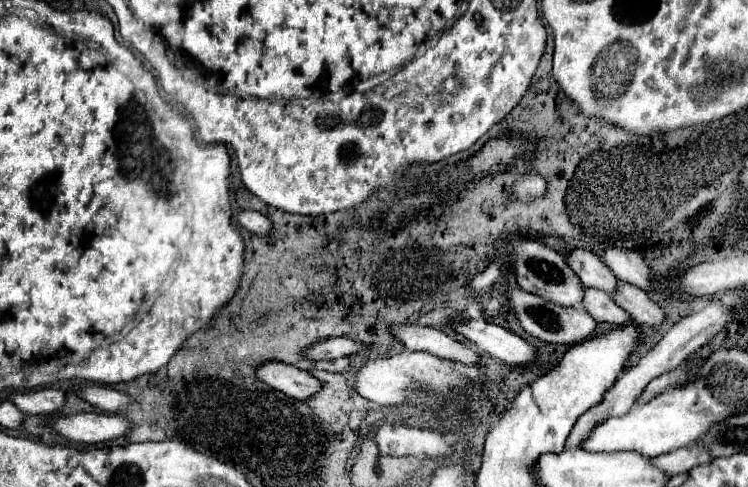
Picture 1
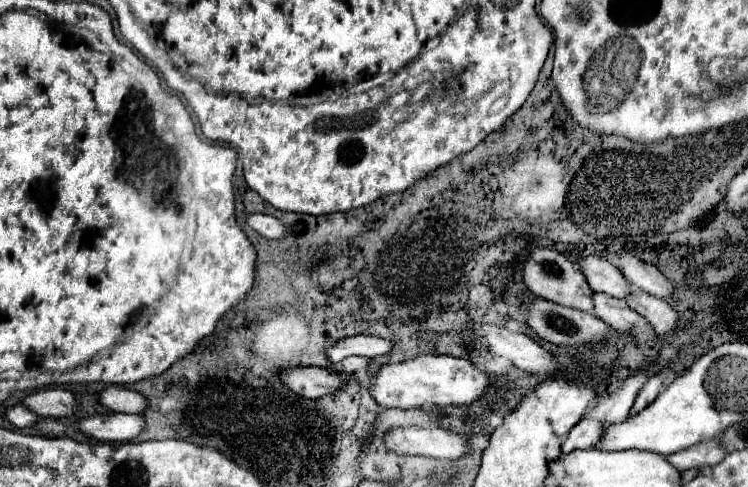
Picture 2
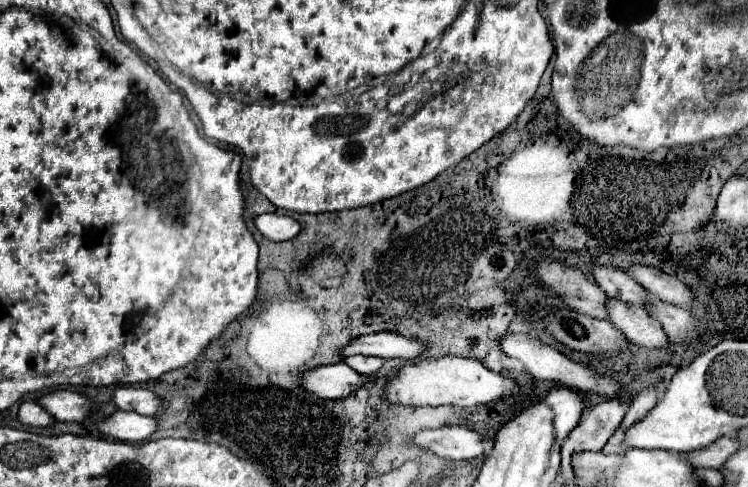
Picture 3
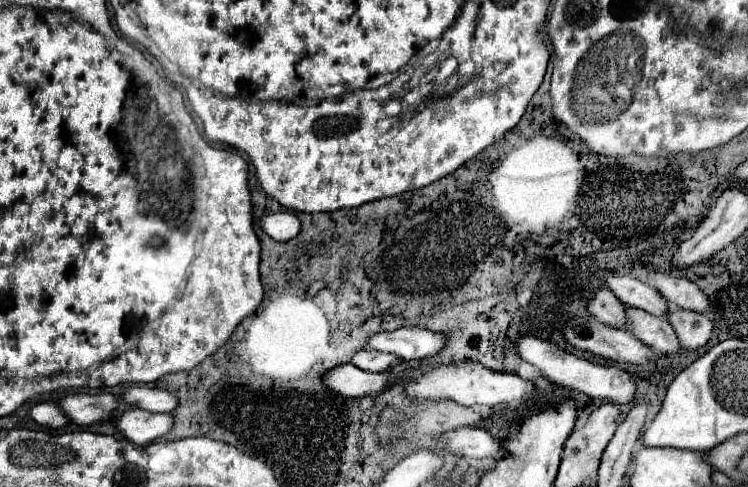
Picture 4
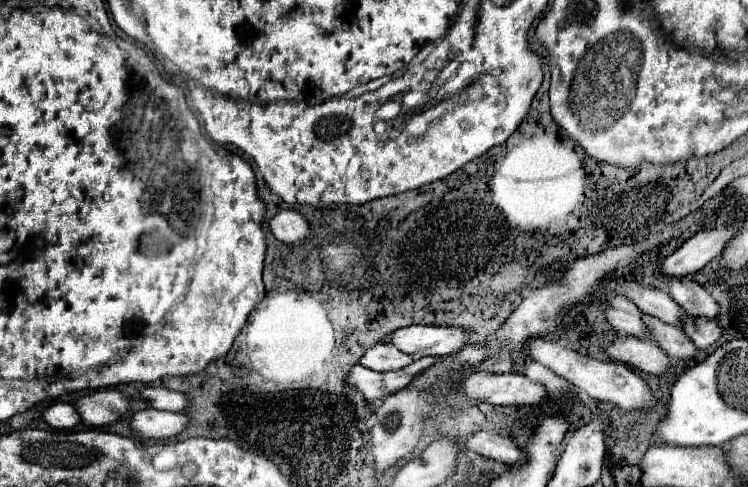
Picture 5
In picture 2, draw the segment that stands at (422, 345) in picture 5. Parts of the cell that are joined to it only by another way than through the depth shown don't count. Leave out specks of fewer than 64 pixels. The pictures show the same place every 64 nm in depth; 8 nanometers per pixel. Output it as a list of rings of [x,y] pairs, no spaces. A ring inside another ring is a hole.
[[[350,336],[350,338],[342,338],[342,340],[334,342],[332,346],[328,346],[324,350],[324,356],[328,358],[328,362],[336,364],[336,362],[344,360],[346,356],[374,358],[374,356],[388,354],[390,350],[392,350],[392,342],[386,342],[382,338],[374,338],[374,336]]]

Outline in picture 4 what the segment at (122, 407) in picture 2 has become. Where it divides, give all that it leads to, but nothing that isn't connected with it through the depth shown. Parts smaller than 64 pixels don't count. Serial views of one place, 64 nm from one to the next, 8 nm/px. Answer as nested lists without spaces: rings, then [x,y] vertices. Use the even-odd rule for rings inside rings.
[[[132,386],[122,394],[122,402],[140,408],[146,412],[172,412],[178,406],[174,394],[162,388],[148,388],[148,386]]]

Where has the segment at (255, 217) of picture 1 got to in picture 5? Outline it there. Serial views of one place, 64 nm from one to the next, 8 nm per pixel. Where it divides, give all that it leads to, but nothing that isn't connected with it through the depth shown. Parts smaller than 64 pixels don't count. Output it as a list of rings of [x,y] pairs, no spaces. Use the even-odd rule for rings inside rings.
[[[282,210],[270,220],[270,232],[284,244],[296,244],[310,234],[310,226],[300,212]]]

